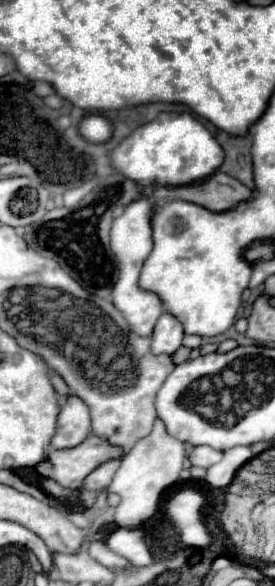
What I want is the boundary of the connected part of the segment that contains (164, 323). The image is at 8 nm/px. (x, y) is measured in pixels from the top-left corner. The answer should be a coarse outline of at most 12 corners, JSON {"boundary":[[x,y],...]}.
{"boundary":[[162,314],[152,334],[152,354],[182,346],[182,324]]}

